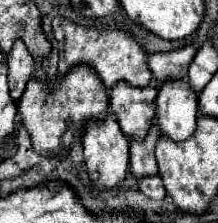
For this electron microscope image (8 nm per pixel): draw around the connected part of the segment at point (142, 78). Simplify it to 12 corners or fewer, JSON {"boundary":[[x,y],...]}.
{"boundary":[[54,23],[58,77],[78,65],[108,91],[150,85],[148,55],[132,35]]}

